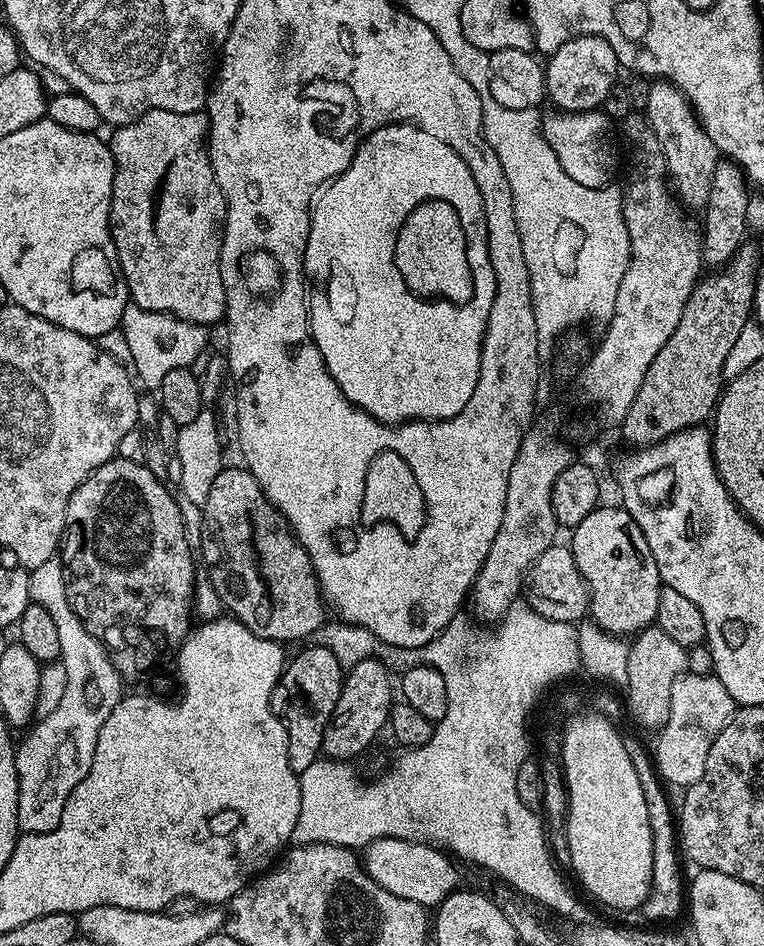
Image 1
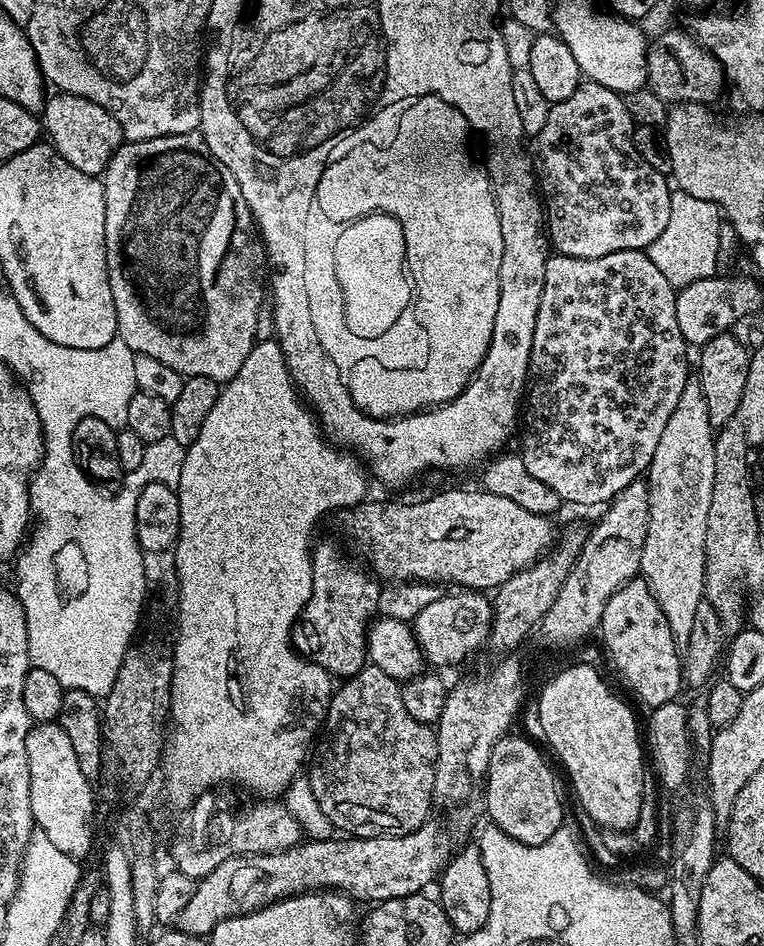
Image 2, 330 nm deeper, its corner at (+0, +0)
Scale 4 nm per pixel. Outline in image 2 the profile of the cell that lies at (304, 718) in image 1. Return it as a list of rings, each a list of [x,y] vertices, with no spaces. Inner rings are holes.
[[[324,540],[311,549],[312,593],[302,613],[303,619],[312,623],[316,635],[315,663],[322,665],[329,676],[347,678],[358,674],[369,659],[368,630],[371,612],[377,611],[380,603],[381,581],[367,567],[359,568]]]

